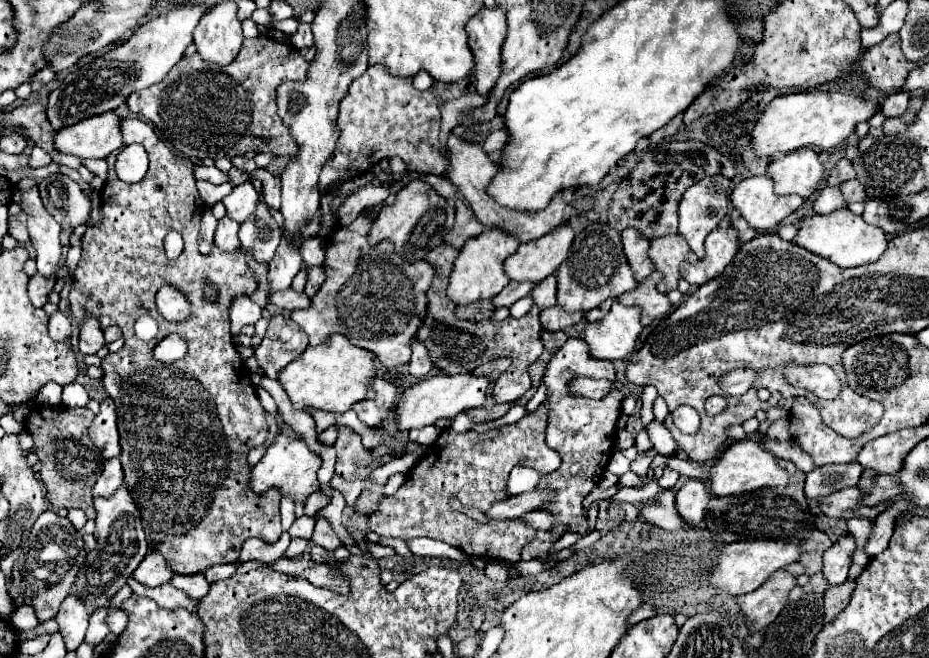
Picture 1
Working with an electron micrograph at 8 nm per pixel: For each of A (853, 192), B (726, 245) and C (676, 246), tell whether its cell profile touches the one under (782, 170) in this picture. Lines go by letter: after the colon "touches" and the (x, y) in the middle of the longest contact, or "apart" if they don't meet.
A: apart
B: apart
C: apart

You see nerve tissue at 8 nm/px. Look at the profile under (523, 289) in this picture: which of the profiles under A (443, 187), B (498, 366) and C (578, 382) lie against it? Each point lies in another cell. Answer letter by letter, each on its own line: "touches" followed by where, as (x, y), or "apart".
A: apart
B: apart
C: apart

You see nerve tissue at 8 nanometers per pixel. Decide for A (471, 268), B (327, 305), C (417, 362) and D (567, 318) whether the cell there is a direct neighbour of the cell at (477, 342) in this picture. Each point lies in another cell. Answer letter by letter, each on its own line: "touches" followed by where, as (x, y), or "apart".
A: touches (448, 281)
B: touches (427, 293)
C: touches (426, 350)
D: touches (539, 320)

